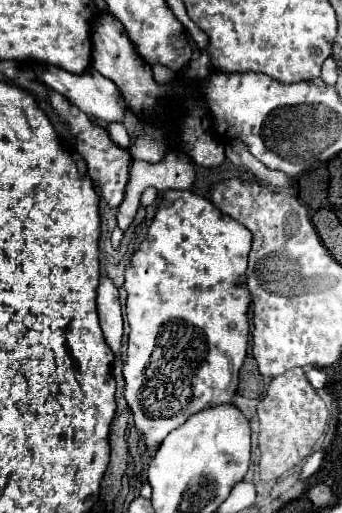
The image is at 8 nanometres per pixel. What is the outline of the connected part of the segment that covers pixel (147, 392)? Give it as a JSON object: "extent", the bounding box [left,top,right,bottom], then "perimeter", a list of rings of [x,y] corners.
{"extent":[123,189,251,451],"perimeter":[[[171,189],[163,195],[157,213],[153,217],[153,223],[149,225],[147,237],[141,241],[141,245],[133,251],[127,267],[125,267],[125,291],[127,291],[127,319],[129,319],[129,341],[127,341],[127,353],[125,353],[125,365],[123,365],[123,379],[125,379],[125,401],[129,411],[133,413],[135,425],[143,435],[143,443],[147,447],[147,451],[155,451],[161,441],[167,437],[169,431],[181,427],[191,415],[211,409],[211,407],[219,407],[219,405],[227,405],[233,403],[233,397],[237,393],[239,387],[239,369],[245,361],[247,355],[247,341],[249,341],[249,323],[247,323],[247,309],[251,303],[251,295],[245,283],[245,269],[247,269],[247,257],[251,251],[251,231],[241,225],[239,221],[231,219],[229,215],[223,215],[217,207],[213,207],[213,203],[203,197],[197,195],[193,191],[179,191],[179,189]]]}

